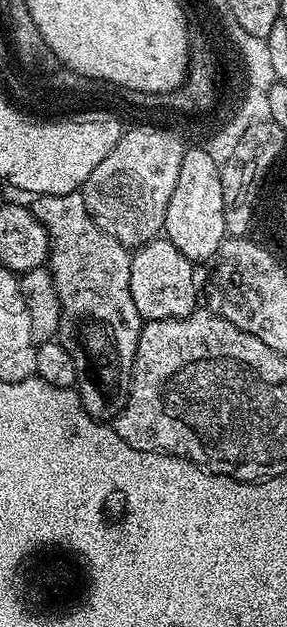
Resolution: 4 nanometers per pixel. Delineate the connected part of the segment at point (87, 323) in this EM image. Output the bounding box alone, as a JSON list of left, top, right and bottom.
[28,191,143,421]

